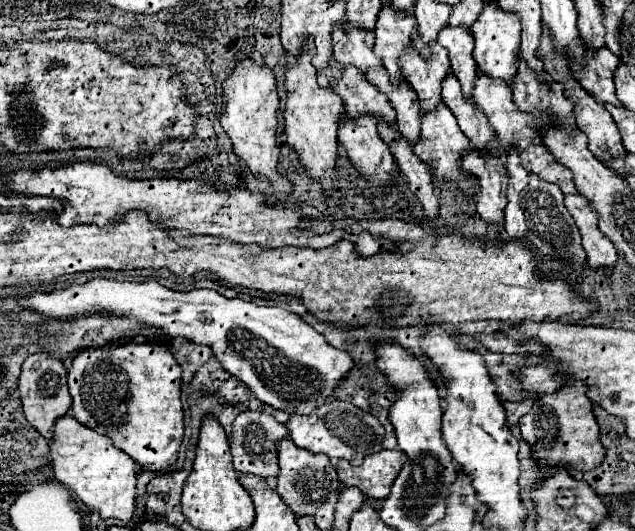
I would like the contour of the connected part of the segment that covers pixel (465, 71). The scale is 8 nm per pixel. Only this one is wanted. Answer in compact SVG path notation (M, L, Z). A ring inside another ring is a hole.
M445 26L437 42L443 44L449 50L449 60L451 60L451 70L457 76L457 80L463 86L463 94L471 96L475 80L479 76L477 64L473 60L473 36L467 28L451 28Z

